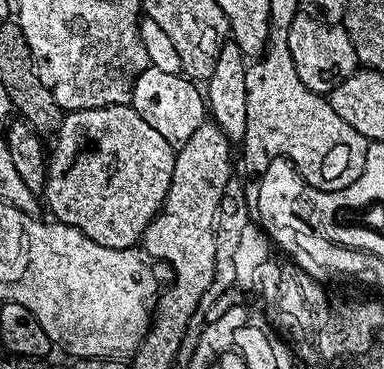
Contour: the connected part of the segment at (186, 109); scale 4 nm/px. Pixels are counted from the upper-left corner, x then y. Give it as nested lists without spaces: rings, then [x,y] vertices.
[[[149,66],[142,72],[142,76],[134,82],[132,105],[160,137],[164,137],[172,144],[181,145],[200,129],[208,119],[207,100],[203,92],[197,91],[195,84],[185,74],[164,73],[164,69]]]

